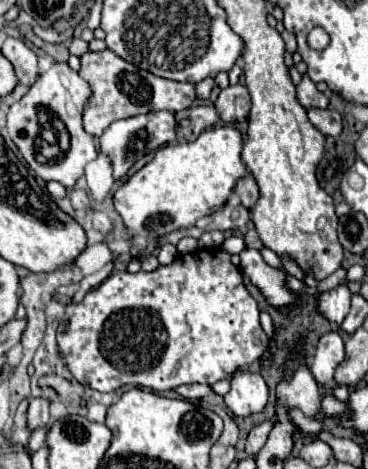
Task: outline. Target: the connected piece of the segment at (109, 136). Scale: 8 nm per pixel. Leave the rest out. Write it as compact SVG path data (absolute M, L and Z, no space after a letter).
M156 111L156 113L138 115L138 117L126 117L122 121L112 121L100 137L100 151L110 159L112 169L114 169L114 179L120 181L128 173L128 169L138 159L142 159L148 151L154 151L154 149L174 141L176 139L174 125L176 125L174 113L170 113L170 111Z

